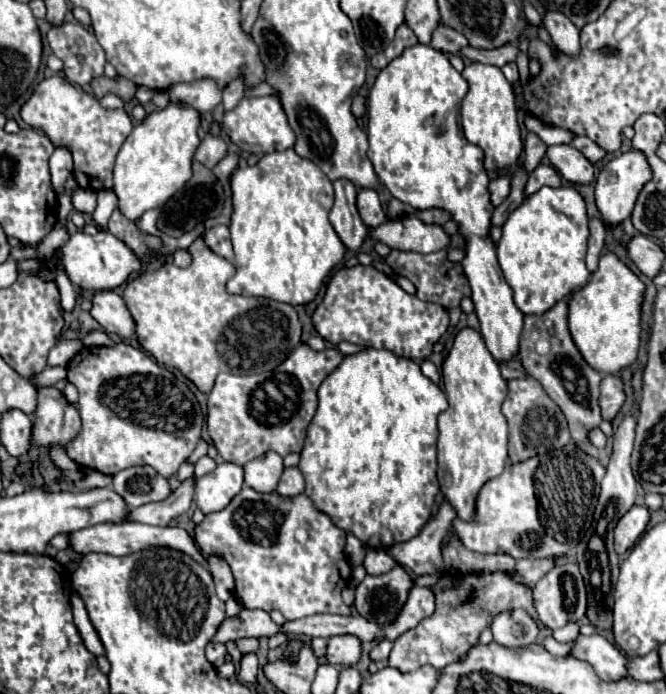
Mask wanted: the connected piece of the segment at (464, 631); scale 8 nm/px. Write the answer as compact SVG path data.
M493 572L493 574L467 574L459 578L459 584L455 590L445 590L437 592L437 608L433 616L421 620L413 630L407 630L395 640L395 646L389 656L389 666L409 672L415 670L423 664L433 664L437 670L447 666L449 662L455 662L467 654L467 650L477 644L479 632L491 624L491 620L503 612L503 610L513 610L513 608L525 608L535 622L541 626L537 620L535 608L533 608L533 596L531 590L523 584L513 582L507 574L503 572Z

